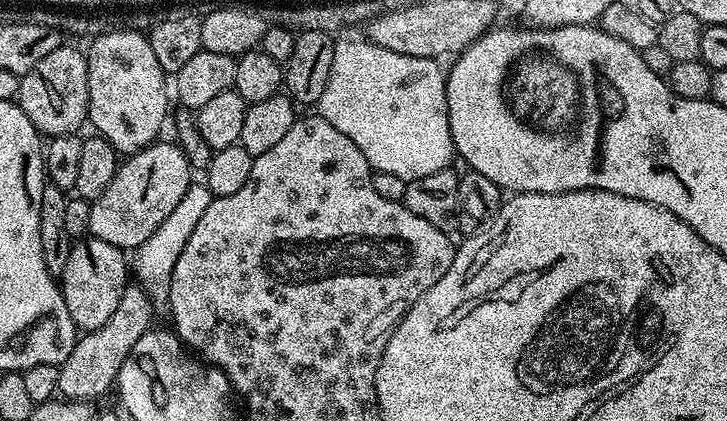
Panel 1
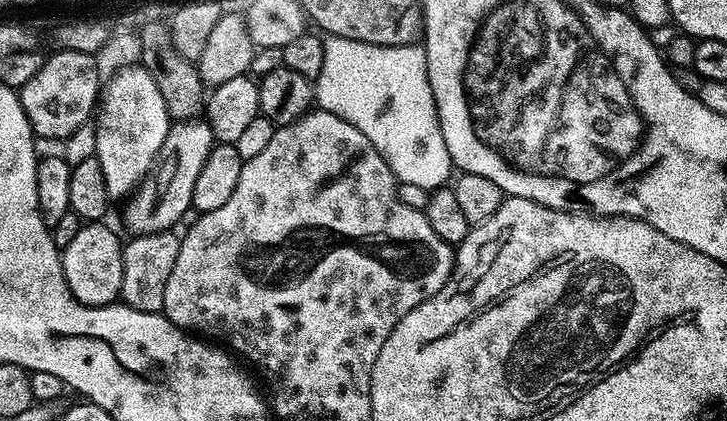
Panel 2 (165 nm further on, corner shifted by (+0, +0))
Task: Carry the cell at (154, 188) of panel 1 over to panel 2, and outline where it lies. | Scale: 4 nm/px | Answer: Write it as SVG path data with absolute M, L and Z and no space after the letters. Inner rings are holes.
M203 119L178 120L169 127L166 142L162 142L162 150L158 150L152 169L127 197L124 224L132 236L158 234L177 227L175 224L192 208L194 181L213 147L212 131Z

